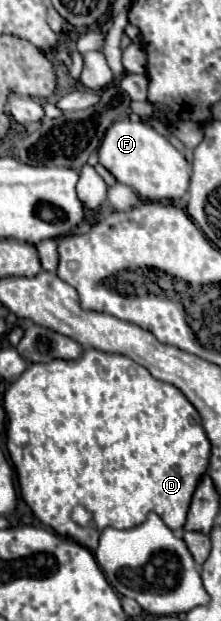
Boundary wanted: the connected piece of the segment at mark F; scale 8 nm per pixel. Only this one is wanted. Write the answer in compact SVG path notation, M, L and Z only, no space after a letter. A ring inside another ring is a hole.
M130 119L112 123L98 149L98 159L118 179L118 183L134 187L136 193L150 201L180 199L190 185L190 163L184 153L172 147L172 143L152 127Z

